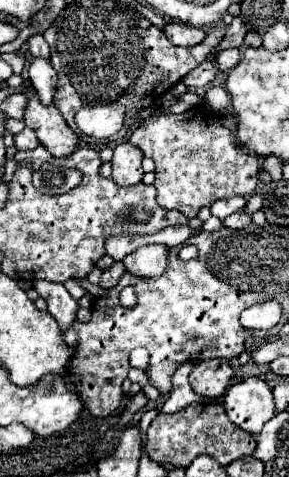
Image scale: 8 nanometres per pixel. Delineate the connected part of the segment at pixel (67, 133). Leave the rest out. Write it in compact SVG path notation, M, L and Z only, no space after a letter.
M31 81L23 83L23 93L29 99L25 107L25 117L23 117L27 127L31 127L37 133L37 139L41 141L43 147L47 147L47 151L53 157L71 155L77 149L79 139L63 121L59 109L55 105L43 105Z

